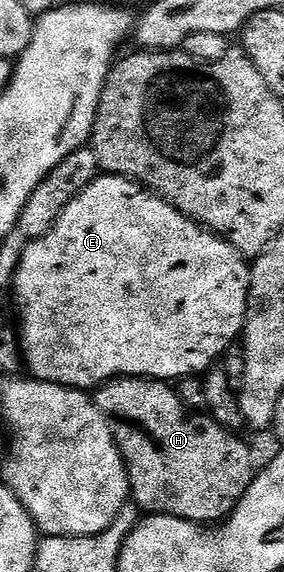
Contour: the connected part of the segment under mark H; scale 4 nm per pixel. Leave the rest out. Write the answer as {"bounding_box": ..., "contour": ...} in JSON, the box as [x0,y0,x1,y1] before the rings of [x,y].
{"bounding_box":[92,377,255,523],"contour":[[[114,377],[100,386],[92,394],[92,399],[109,420],[129,472],[129,491],[138,510],[149,515],[162,513],[198,523],[220,523],[232,514],[247,487],[251,487],[255,468],[248,443],[237,437],[241,435],[213,420],[212,416],[191,411],[181,402],[172,384],[147,377]]]}

